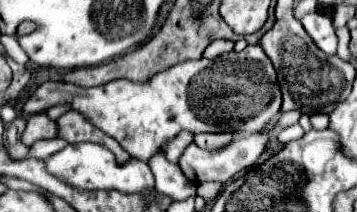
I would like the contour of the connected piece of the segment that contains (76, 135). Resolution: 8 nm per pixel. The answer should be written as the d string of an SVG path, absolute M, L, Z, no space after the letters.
M68 111L58 119L58 137L66 139L68 143L84 143L84 141L102 143L116 155L116 159L120 163L124 163L128 159L128 153L120 147L120 143L116 139L112 139L110 135L104 135L94 125L86 123L86 119L76 111Z

